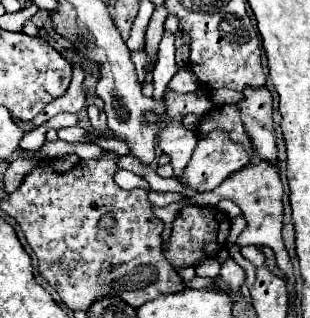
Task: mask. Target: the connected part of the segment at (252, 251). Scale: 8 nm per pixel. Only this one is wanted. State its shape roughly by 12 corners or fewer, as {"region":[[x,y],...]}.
{"region":[[244,246],[242,256],[254,266],[264,266],[262,246]]}

